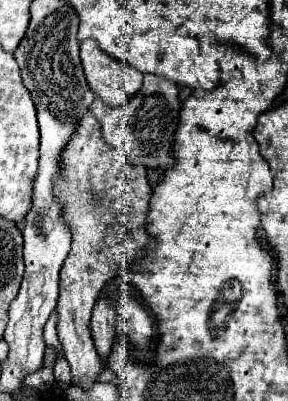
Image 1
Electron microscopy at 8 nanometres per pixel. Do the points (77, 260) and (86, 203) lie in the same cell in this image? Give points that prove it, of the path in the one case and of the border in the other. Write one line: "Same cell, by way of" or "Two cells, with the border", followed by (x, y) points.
Same cell, by way of (87, 232)

